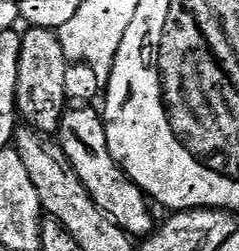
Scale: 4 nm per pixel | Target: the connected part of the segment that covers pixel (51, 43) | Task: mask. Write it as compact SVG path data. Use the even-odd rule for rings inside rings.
M34 26L28 30L22 34L18 94L27 97L34 128L42 134L53 135L62 128L63 117L69 107L67 79L71 61L58 32L52 28Z

